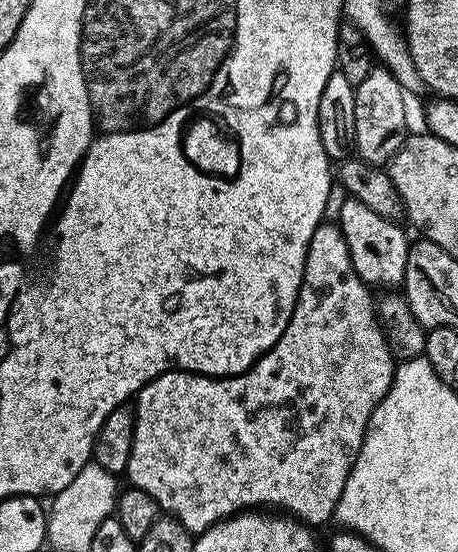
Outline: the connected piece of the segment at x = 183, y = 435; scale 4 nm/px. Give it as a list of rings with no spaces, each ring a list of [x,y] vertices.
[[[332,222],[322,224],[319,230],[315,230],[315,238],[311,238],[311,250],[307,254],[307,270],[297,309],[293,315],[293,324],[287,326],[287,334],[279,338],[276,346],[261,357],[251,371],[228,378],[196,376],[194,372],[164,372],[135,397],[134,444],[127,471],[129,484],[134,489],[149,494],[162,513],[177,520],[191,534],[205,532],[208,528],[223,523],[224,520],[231,520],[234,516],[240,516],[250,510],[264,509],[261,508],[264,504],[270,504],[273,507],[270,509],[273,510],[284,510],[309,526],[332,521],[337,515],[337,507],[343,498],[343,490],[347,486],[349,475],[353,473],[353,467],[359,458],[361,447],[365,445],[371,418],[377,407],[385,401],[393,385],[395,361],[381,329],[381,322],[377,318],[375,296],[373,300],[372,295],[374,296],[374,293],[369,285],[361,281],[351,262],[351,250],[347,250],[347,238],[342,234],[340,227]]]

